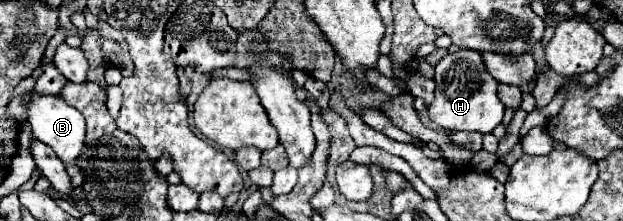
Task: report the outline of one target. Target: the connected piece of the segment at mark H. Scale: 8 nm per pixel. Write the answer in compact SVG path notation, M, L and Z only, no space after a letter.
M460 49L448 53L436 65L436 99L428 107L430 119L448 131L478 131L490 133L502 123L504 105L498 97L498 81L484 69L484 59L478 51Z

